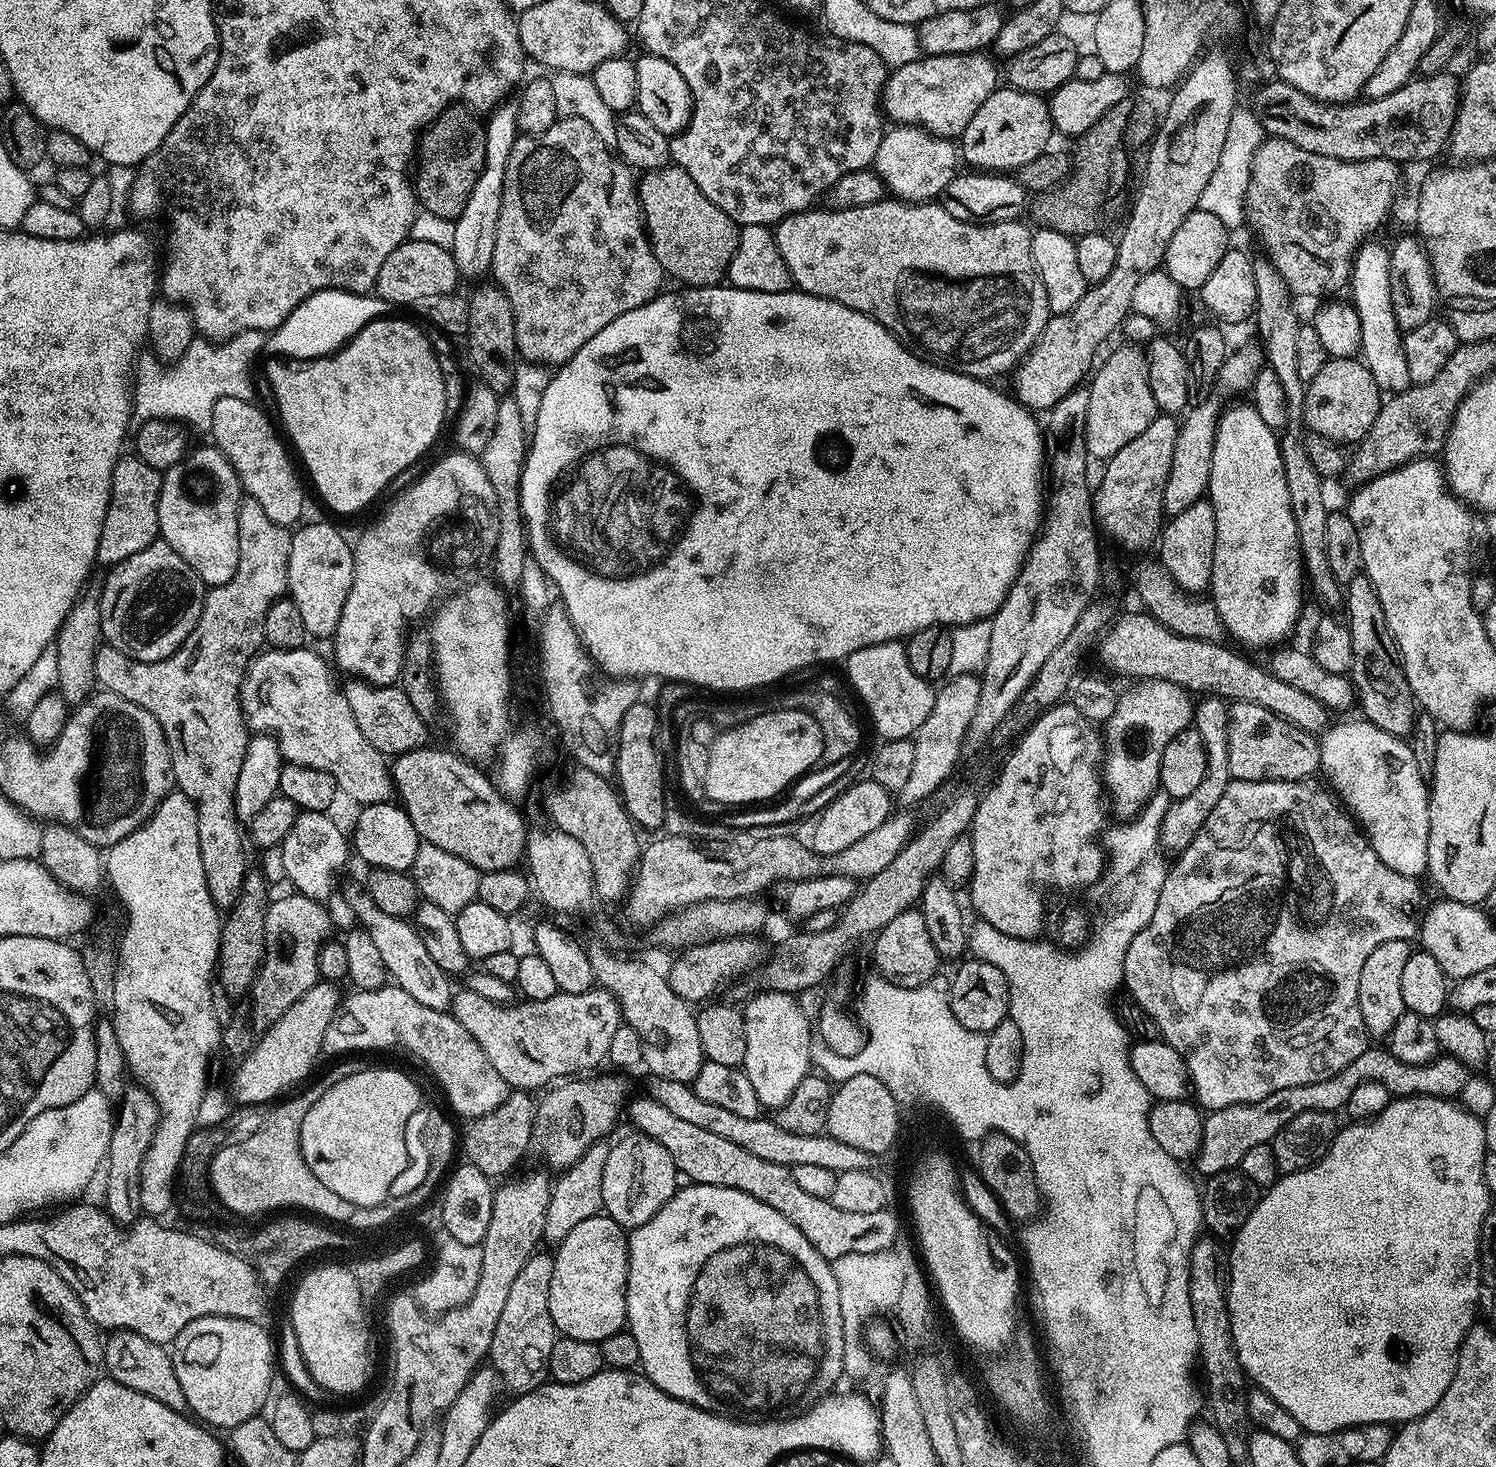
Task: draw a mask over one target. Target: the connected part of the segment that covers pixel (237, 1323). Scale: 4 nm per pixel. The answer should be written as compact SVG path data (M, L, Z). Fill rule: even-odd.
M203 1316L190 1322L176 1335L170 1345L174 1374L178 1374L178 1383L182 1385L184 1403L190 1412L192 1408L191 1415L197 1421L213 1429L230 1430L238 1426L238 1422L246 1422L246 1418L259 1416L265 1411L273 1395L272 1371L274 1373L277 1371L278 1356L274 1351L273 1337L272 1340L268 1337L264 1327L263 1323L255 1324L249 1320L239 1320L229 1316Z

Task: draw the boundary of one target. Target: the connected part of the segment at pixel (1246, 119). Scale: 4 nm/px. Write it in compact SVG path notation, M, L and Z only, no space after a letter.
M1237 110L1232 113L1229 129L1226 130L1226 142L1222 145L1222 158L1218 158L1218 170L1214 170L1206 190L1202 190L1199 207L1201 212L1209 212L1214 214L1214 218L1222 218L1222 222L1230 230L1236 230L1239 224L1245 223L1244 194L1248 189L1252 158L1265 138L1264 127L1260 125L1260 117L1255 111Z

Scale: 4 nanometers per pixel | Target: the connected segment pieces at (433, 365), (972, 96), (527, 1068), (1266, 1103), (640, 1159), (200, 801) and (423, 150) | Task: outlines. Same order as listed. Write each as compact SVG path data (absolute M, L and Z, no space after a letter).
M381 318L381 319L372 319L369 321L367 325L359 333L357 333L356 336L353 336L351 340L349 340L346 344L344 344L343 347L339 349L335 354L327 355L327 356L320 356L316 359L308 359L308 360L298 360L298 359L284 359L284 358L272 358L269 359L268 361L269 364L265 366L264 372L266 375L268 375L268 384L270 387L272 387L272 396L274 399L276 399L276 408L278 411L280 411L280 420L279 423L282 425L284 423L284 428L283 431L286 433L288 431L288 436L287 439L290 441L292 439L292 444L291 447L294 449L296 447L296 452L295 455L298 457L300 455L300 460L299 463L302 465L304 463L304 468L303 471L306 473L308 471L308 476L310 479L312 479L312 484L314 487L316 487L316 492L318 495L321 496L322 499L324 499L324 504L326 507L329 508L330 511L332 512L337 512L338 515L340 516L348 516L351 514L351 512L360 512L363 510L364 507L367 506L367 504L372 504L375 502L376 499L379 498L380 496L380 491L383 490L384 487L387 486L388 483L391 482L391 480L396 480L399 478L400 475L403 474L404 471L407 470L408 467L411 466L412 463L415 462L416 459L419 458L420 455L423 454L424 451L427 450L428 447L431 446L432 443L435 442L436 439L439 438L440 436L440 427L443 426L444 423L446 423L446 417L444 415L444 411L446 410L446 390L442 386L442 370L438 370L438 358L436 357L436 352L435 350L432 349L430 346L430 342L428 341L428 334L427 331L422 327L421 329L419 328L418 325L416 324L411 324L410 321L408 320L392 320L393 318Z
M980 52L962 54L946 54L945 56L924 56L901 68L891 69L890 75L882 91L882 112L892 119L896 126L919 126L925 132L941 138L956 138L966 130L970 118L978 114L978 106L990 98L990 94L998 87L996 68L987 60L987 55Z
M593 986L590 991L582 994L566 994L559 991L554 998L545 1000L524 1000L499 1004L490 998L482 998L482 994L474 994L467 990L460 990L453 995L450 1014L461 1026L482 1046L482 1054L490 1058L490 1066L502 1074L512 1090L533 1090L532 1088L547 1089L565 1078L576 1078L581 1074L591 1073L607 1061L610 1042L614 1030L618 1030L622 1023L620 1008L616 1000L604 988Z
M1369 1046L1365 1052L1358 1054L1346 1070L1338 1070L1334 1078L1326 1078L1322 1082L1310 1082L1306 1086L1290 1086L1282 1090L1274 1090L1262 1102L1253 1104L1235 1104L1229 1108L1217 1108L1209 1111L1204 1118L1204 1137L1200 1147L1200 1155L1195 1157L1194 1164L1204 1171L1205 1177L1219 1172L1230 1172L1239 1169L1242 1158L1254 1146L1269 1143L1290 1118L1298 1118L1306 1110L1322 1110L1333 1114L1347 1109L1350 1094L1364 1082L1374 1082L1382 1086L1394 1098L1406 1096L1429 1096L1439 1100L1452 1100L1459 1097L1462 1086L1470 1079L1469 1069L1454 1057L1441 1054L1435 1060L1422 1066L1410 1066L1406 1062L1398 1062L1387 1047Z
M639 1130L633 1133L633 1136L624 1136L616 1145L608 1148L608 1157L602 1170L603 1211L626 1230L650 1222L650 1218L654 1218L654 1214L658 1214L658 1210L662 1210L662 1206L666 1206L666 1202L670 1202L670 1198L678 1191L678 1173L674 1158L670 1158L670 1150L666 1150L662 1142L658 1142L652 1136L645 1136Z
M251 498L241 499L240 509L238 510L238 550L240 557L238 558L238 570L234 570L234 578L230 578L230 582L218 584L207 589L204 597L204 605L202 606L202 614L198 618L198 622L194 626L194 630L186 638L186 642L178 649L170 658L159 660L158 662L138 662L134 658L130 658L126 654L122 654L122 650L101 646L97 650L96 662L96 683L105 692L113 692L118 694L118 698L126 698L126 702L134 702L134 706L142 706L142 710L146 710L146 714L150 714L162 726L164 737L168 743L168 749L172 755L172 779L175 787L179 791L186 793L189 798L196 803L196 813L198 814L198 850L202 854L202 870L206 874L206 886L212 895L212 901L216 907L221 910L228 910L233 907L236 900L242 894L244 886L244 878L250 871L248 860L244 857L245 837L240 837L241 821L236 818L236 787L238 786L238 774L242 771L242 758L246 758L246 746L250 739L250 729L246 723L246 715L242 703L242 689L245 677L247 676L250 665L256 659L258 653L265 647L264 623L266 622L266 614L270 610L272 603L281 599L288 592L288 567L290 566L290 546L292 545L292 532L287 527L278 522L273 522L266 514L266 510L262 510L262 506L258 506L258 502L254 502Z
M449 106L424 129L418 141L418 167L414 172L416 199L423 211L438 214L438 218L456 221L460 217L462 210L466 210L470 190L474 190L474 182L478 182L484 169L485 125L475 119L479 120L467 107Z

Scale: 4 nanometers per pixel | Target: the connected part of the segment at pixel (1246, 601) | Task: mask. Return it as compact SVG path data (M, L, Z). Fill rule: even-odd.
M1244 402L1230 412L1225 411L1216 423L1216 437L1214 438L1214 454L1210 466L1210 482L1206 493L1214 510L1214 522L1216 523L1216 541L1214 542L1214 566L1212 567L1212 583L1210 585L1210 599L1216 612L1220 616L1223 631L1228 632L1237 640L1235 643L1249 644L1252 648L1264 648L1267 644L1276 644L1284 640L1292 632L1296 619L1300 616L1300 599L1306 596L1306 573L1304 561L1300 554L1298 542L1298 526L1294 522L1294 510L1290 510L1290 490L1286 490L1286 470L1282 466L1282 454L1280 453L1281 441L1276 441L1277 433L1262 418L1258 418L1258 410L1251 403Z

